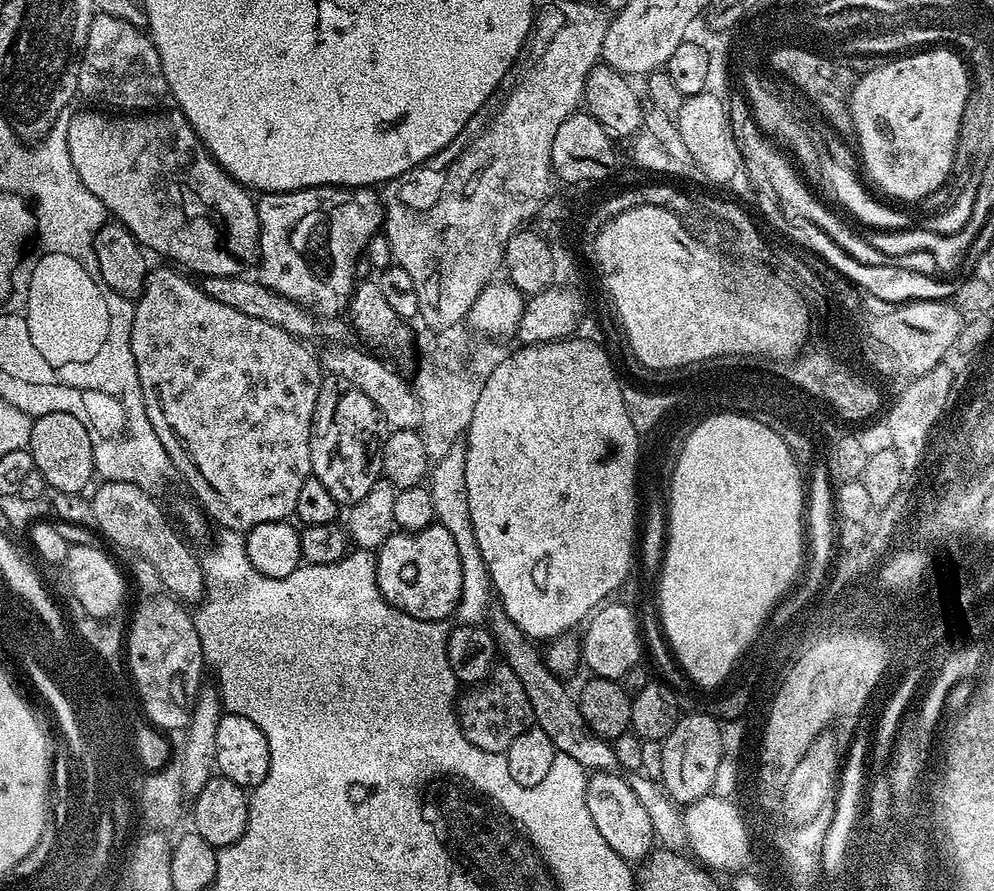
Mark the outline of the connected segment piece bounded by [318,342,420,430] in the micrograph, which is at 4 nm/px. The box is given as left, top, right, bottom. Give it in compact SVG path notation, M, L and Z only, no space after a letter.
M328 342L324 349L318 352L321 369L329 376L346 378L353 386L358 386L370 402L379 410L384 418L385 425L393 429L411 428L419 429L420 426L420 400L416 397L413 385L403 380L401 373L386 363L379 355L365 350L363 347L355 348L349 342Z

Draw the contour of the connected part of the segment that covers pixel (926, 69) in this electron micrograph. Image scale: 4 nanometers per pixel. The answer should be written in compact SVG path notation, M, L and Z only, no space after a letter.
M932 46L889 60L892 60L889 64L880 64L865 76L861 75L852 87L848 108L854 140L860 143L860 156L869 178L886 195L896 200L921 202L938 190L950 174L963 108L970 91L970 72L961 53L948 46Z

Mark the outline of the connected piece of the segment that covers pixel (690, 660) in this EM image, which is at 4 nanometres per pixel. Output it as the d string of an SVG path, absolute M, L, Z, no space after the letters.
M735 416L720 417L704 424L696 430L695 436L688 441L683 459L680 459L680 472L676 471L674 503L672 503L672 541L671 552L668 552L667 572L664 572L663 600L664 620L667 620L668 632L671 633L672 644L675 645L677 664L683 669L687 679L704 681L712 684L720 680L727 672L728 666L745 640L755 632L756 624L765 615L772 600L779 596L780 590L789 581L795 580L806 555L806 484L800 480L800 468L786 442L766 425L753 423L750 420L736 419Z

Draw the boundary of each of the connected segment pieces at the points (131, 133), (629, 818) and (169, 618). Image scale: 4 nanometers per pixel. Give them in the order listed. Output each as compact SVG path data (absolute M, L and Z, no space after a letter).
M104 110L92 111L96 112L76 112L68 116L66 142L70 146L70 162L74 162L82 186L102 202L105 213L116 215L113 217L130 230L141 248L165 256L168 259L165 261L200 278L238 276L257 263L260 223L253 193L222 170L183 112L148 110L143 114L109 114Z
M615 772L591 773L586 786L586 806L590 809L590 818L594 818L594 826L598 826L598 831L602 838L606 838L610 850L617 852L623 860L640 862L653 851L650 814L646 814L646 806L638 802L638 794L630 790L623 775Z
M168 596L151 597L145 599L144 604L140 605L138 610L134 614L132 624L128 626L126 632L126 641L124 644L124 650L126 653L126 664L130 673L131 681L133 682L137 697L141 702L141 708L143 713L154 726L154 728L159 731L166 732L166 730L178 730L178 732L187 729L189 720L193 716L193 708L196 705L196 699L199 696L200 689L202 687L202 670L205 671L206 665L204 662L204 651L201 648L201 643L199 641L196 621L190 612L186 612L186 609L177 599Z

